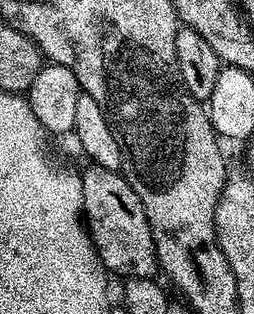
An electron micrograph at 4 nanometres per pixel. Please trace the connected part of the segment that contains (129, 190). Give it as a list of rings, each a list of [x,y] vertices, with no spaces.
[[[90,164],[88,168],[89,170],[81,173],[81,208],[89,237],[93,240],[99,259],[110,274],[118,273],[121,279],[156,278],[159,273],[157,248],[153,242],[151,227],[147,223],[147,215],[143,211],[143,203],[139,195],[135,195],[128,176],[122,175],[118,170],[95,164]]]

